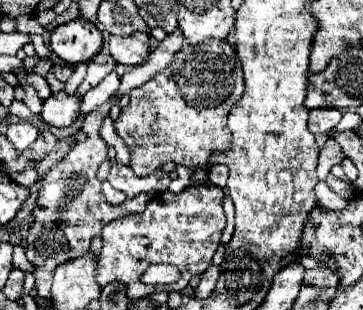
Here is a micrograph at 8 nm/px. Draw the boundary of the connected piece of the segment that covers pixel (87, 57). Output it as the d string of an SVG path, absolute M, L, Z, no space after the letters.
M78 18L54 28L50 38L52 52L56 52L66 64L90 62L100 52L102 44L102 32L86 18Z

